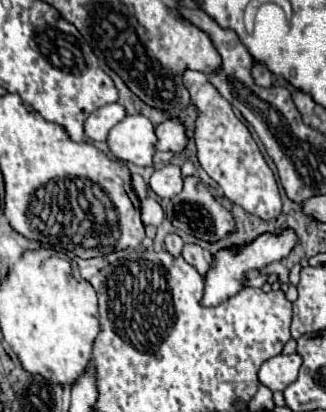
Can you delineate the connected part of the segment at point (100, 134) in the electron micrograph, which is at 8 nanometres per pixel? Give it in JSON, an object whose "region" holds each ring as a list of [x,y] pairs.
{"region":[[[109,103],[99,107],[97,111],[93,111],[87,119],[85,119],[85,135],[91,141],[105,141],[107,133],[113,125],[117,125],[121,119],[125,117],[125,109],[119,103]]]}

